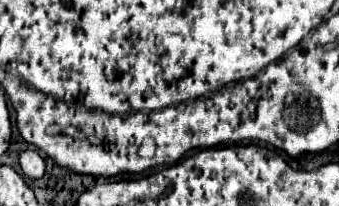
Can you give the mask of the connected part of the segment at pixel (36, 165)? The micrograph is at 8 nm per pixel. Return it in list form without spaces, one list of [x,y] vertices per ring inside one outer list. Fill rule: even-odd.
[[[25,150],[25,152],[21,152],[19,162],[21,162],[23,174],[29,176],[29,178],[41,178],[43,172],[45,172],[45,162],[39,156],[37,150]]]

